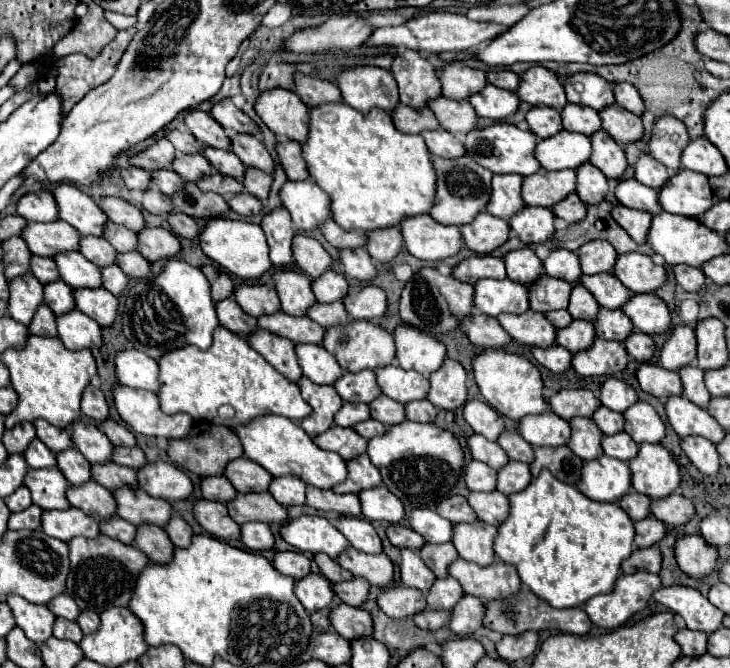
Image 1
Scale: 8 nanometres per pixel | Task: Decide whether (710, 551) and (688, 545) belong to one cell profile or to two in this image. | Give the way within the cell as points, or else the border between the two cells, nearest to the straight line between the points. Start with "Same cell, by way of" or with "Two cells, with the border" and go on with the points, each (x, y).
Same cell, by way of (701, 548)

